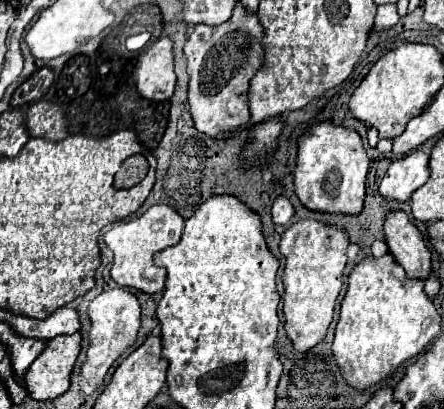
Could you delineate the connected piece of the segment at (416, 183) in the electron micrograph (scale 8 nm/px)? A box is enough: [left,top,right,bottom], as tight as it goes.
[378,150,428,202]

